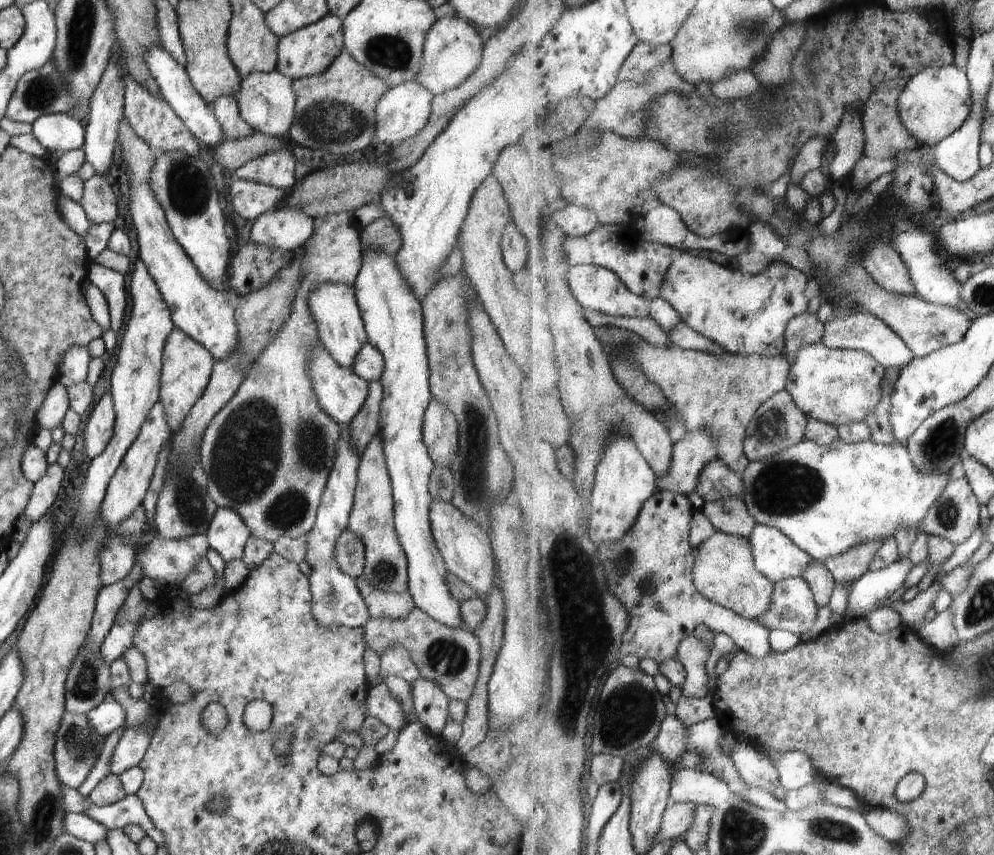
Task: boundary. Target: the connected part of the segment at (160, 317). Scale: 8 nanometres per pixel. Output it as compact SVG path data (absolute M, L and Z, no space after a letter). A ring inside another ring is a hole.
M137 256L134 265L130 282L132 311L126 328L124 328L124 334L121 336L119 357L111 376L110 390L108 391L113 400L114 412L116 412L114 434L112 434L110 442L106 444L106 448L91 460L85 482L81 485L81 491L78 494L78 508L76 508L75 516L76 520L80 520L78 528L84 536L96 524L110 478L114 476L114 472L120 466L128 448L134 444L150 408L159 400L162 348L168 334L175 329L170 310L168 310L156 282L148 274L144 262L140 260L140 256Z

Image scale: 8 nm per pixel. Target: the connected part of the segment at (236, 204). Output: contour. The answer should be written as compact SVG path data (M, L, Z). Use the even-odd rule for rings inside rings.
M233 180L228 189L234 211L251 222L261 214L272 211L284 194L282 189L244 180Z

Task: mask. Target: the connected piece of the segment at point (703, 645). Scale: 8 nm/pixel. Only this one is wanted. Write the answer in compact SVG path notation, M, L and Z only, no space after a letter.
M696 634L689 636L680 645L679 660L687 671L686 680L682 686L683 695L686 697L708 698L710 678L708 677L708 670L706 670L706 662L712 656L713 646L713 642L708 644Z

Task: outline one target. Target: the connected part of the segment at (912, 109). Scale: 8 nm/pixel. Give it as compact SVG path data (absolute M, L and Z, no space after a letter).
M958 66L928 67L914 75L900 98L904 126L923 146L934 146L960 130L972 116L972 83L967 70Z

